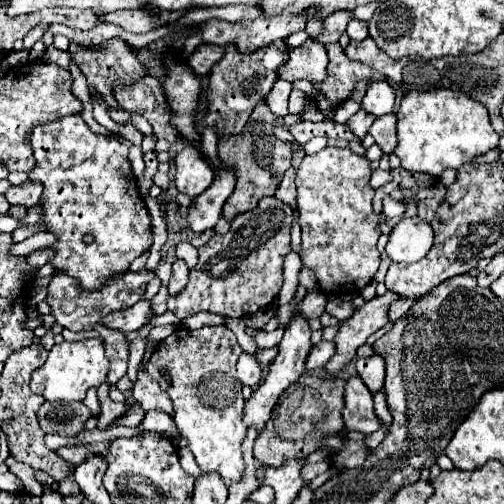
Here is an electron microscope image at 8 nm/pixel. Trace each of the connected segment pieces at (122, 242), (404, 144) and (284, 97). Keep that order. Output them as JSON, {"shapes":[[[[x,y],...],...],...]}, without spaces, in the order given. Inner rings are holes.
{"shapes":[[[[66,115],[56,121],[38,125],[30,135],[30,145],[34,151],[36,167],[28,173],[28,179],[44,185],[44,193],[40,197],[42,219],[38,221],[38,225],[42,225],[46,233],[56,235],[56,241],[50,245],[50,249],[54,251],[50,265],[56,273],[74,277],[80,289],[94,291],[104,287],[112,275],[126,273],[130,263],[136,257],[144,255],[152,245],[150,215],[128,161],[128,145],[120,143],[114,137],[92,133],[80,115]],[[84,233],[94,235],[92,245],[82,243]]],[[[430,89],[422,93],[410,91],[404,95],[396,117],[398,147],[394,155],[400,157],[404,169],[436,177],[440,177],[440,173],[448,167],[458,169],[474,157],[494,149],[500,139],[490,125],[484,105],[452,89]]],[[[278,79],[272,87],[272,91],[266,97],[268,107],[272,109],[272,113],[276,115],[276,119],[282,119],[284,115],[288,115],[288,95],[292,91],[292,85],[288,81]]]]}

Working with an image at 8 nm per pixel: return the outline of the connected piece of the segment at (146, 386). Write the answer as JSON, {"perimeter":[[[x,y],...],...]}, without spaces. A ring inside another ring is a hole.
{"perimeter":[[[142,367],[138,369],[138,377],[134,381],[134,399],[140,403],[144,411],[158,409],[158,411],[172,413],[172,401]]]}

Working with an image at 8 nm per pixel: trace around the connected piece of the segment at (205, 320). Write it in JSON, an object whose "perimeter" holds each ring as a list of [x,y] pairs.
{"perimeter":[[[196,313],[184,321],[184,325],[188,329],[202,329],[206,325],[222,325],[222,323],[224,323],[224,319],[218,315],[212,315],[212,313]]]}

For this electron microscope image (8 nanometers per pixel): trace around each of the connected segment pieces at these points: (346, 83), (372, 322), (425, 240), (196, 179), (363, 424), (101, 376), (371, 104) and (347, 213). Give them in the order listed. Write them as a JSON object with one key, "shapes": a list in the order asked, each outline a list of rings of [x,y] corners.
{"shapes":[[[[330,43],[326,47],[330,63],[328,63],[328,77],[324,79],[324,87],[316,87],[328,101],[332,101],[332,107],[336,109],[342,101],[346,101],[354,85],[362,79],[378,79],[378,71],[364,67],[362,63],[350,61],[344,55],[344,49],[338,43]]],[[[386,291],[384,295],[374,297],[370,303],[356,309],[350,319],[340,323],[340,329],[334,337],[336,353],[324,365],[330,375],[342,371],[356,357],[356,349],[364,345],[372,333],[376,333],[388,323],[388,307],[392,301],[396,301],[396,293]]],[[[404,217],[392,229],[386,253],[392,261],[414,263],[430,251],[432,243],[434,243],[434,231],[428,221],[420,217]]],[[[192,145],[184,147],[184,151],[176,155],[174,163],[176,163],[176,189],[180,193],[196,197],[212,185],[214,171],[204,161],[200,151],[196,151],[196,147]]],[[[358,375],[350,377],[346,383],[342,417],[344,417],[344,425],[348,429],[360,431],[364,435],[380,429],[380,421],[374,415],[372,393],[368,391],[368,387],[364,387],[364,381]]],[[[86,339],[76,343],[54,345],[48,353],[44,367],[36,369],[30,379],[30,389],[36,395],[42,395],[48,401],[82,401],[90,387],[100,387],[106,383],[108,359],[104,355],[104,345],[100,339]]],[[[372,81],[364,99],[362,109],[368,111],[374,117],[382,117],[392,113],[394,109],[394,91],[388,85],[388,81]]],[[[324,147],[320,153],[304,155],[296,171],[298,209],[302,225],[302,263],[316,273],[320,289],[330,295],[346,295],[364,289],[380,267],[380,253],[376,249],[376,243],[382,233],[378,229],[378,215],[372,211],[374,189],[368,183],[370,173],[370,161],[346,147]]]]}

